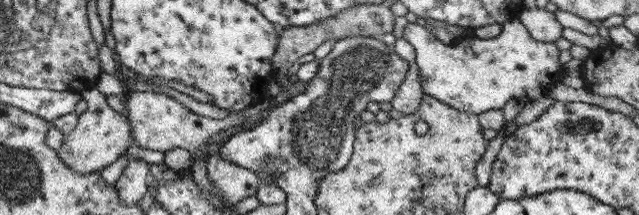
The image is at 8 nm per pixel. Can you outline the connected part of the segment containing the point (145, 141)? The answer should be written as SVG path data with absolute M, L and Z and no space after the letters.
M127 91L123 97L123 102L132 126L132 136L134 142L139 147L149 148L149 150L159 150L166 153L173 148L184 148L190 154L196 154L197 158L192 165L192 177L198 185L204 186L207 192L213 196L222 199L224 196L214 187L214 184L208 179L207 173L207 153L210 151L204 149L204 143L215 136L215 134L230 129L235 125L243 123L244 113L238 112L230 114L224 119L211 119L197 115L187 106L175 101L168 95L155 92L130 92Z

